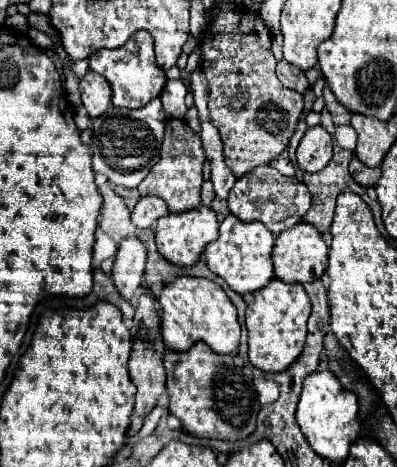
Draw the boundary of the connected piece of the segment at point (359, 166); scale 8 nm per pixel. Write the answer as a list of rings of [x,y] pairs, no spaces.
[[[353,157],[353,161],[349,163],[349,173],[355,179],[355,183],[363,185],[363,187],[375,187],[375,183],[381,177],[381,169],[371,169],[367,165],[363,165],[357,157]]]

